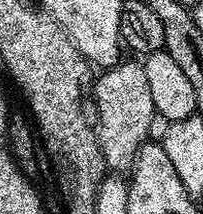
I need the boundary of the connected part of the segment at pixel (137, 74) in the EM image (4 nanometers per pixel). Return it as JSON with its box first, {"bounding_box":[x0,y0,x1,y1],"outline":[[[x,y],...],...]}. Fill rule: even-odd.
{"bounding_box":[93,61,157,173],"outline":[[[119,61],[114,67],[102,70],[93,85],[97,101],[97,140],[106,168],[113,173],[130,170],[139,149],[149,139],[153,116],[157,114],[151,89],[147,86],[147,73],[140,62]]]}

